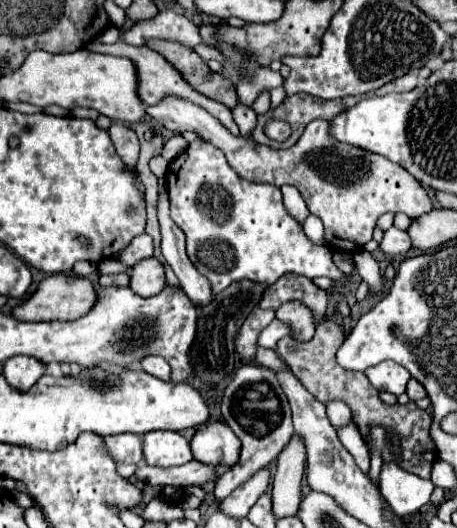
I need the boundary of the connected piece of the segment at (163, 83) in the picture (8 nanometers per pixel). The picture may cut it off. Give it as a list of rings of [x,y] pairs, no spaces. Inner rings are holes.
[[[92,40],[92,42],[88,42],[86,46],[84,46],[86,50],[90,50],[90,52],[102,52],[102,54],[114,54],[114,56],[124,56],[124,58],[128,58],[128,60],[132,60],[132,64],[134,64],[134,68],[136,68],[136,76],[138,76],[138,98],[140,100],[144,100],[144,104],[158,104],[164,96],[168,96],[168,94],[174,94],[174,96],[180,96],[180,98],[186,98],[186,100],[192,100],[194,104],[200,104],[202,108],[206,108],[212,116],[216,116],[232,134],[240,134],[240,130],[238,130],[238,126],[236,126],[236,122],[234,122],[234,118],[232,118],[232,112],[228,110],[228,108],[224,108],[224,104],[216,104],[214,100],[208,100],[206,96],[200,96],[198,92],[192,92],[192,88],[188,88],[188,84],[184,84],[184,80],[180,80],[180,74],[158,54],[158,52],[154,52],[154,50],[150,50],[148,46],[132,46],[132,44],[126,44],[126,42],[116,42],[116,44],[104,44],[104,42],[100,42],[100,40]]]

